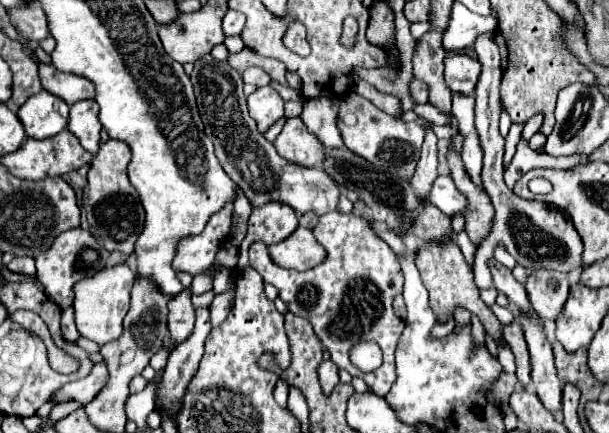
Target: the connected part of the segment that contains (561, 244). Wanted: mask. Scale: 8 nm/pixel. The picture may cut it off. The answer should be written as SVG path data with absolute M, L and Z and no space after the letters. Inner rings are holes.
M494 31L482 33L474 41L474 49L480 57L482 75L476 85L476 131L480 137L480 147L484 149L484 169L482 169L482 183L486 193L492 199L492 205L496 209L494 227L490 237L480 245L476 253L474 263L474 281L478 289L488 289L492 286L493 279L489 270L488 262L492 259L492 253L496 245L504 245L508 253L516 259L518 265L526 269L552 269L560 273L570 273L574 269L582 269L582 241L576 233L570 217L556 207L550 207L542 201L528 201L522 197L516 197L504 183L504 137L498 131L498 117L500 117L500 51L494 39Z

